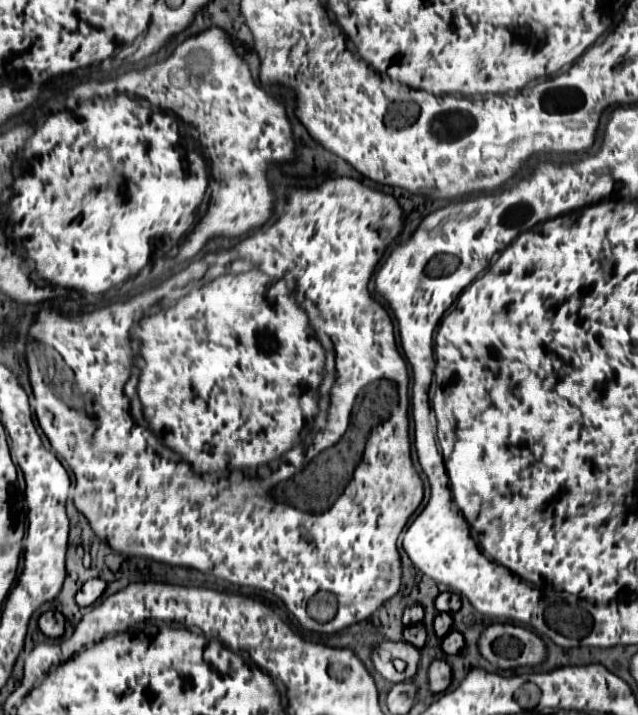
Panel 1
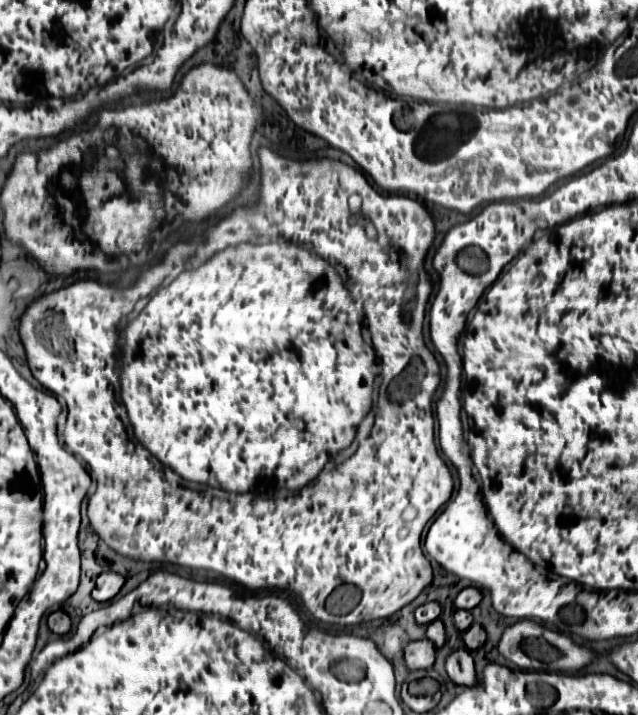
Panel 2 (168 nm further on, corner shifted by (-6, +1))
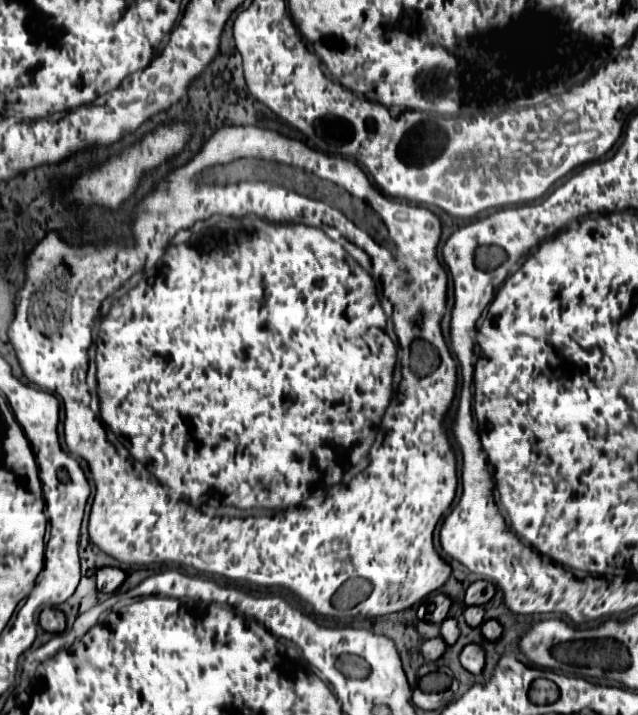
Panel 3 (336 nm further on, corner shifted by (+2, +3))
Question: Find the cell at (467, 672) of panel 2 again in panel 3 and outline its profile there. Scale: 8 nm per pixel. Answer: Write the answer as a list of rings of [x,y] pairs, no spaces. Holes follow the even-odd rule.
[[[466,645],[460,651],[458,659],[460,659],[460,665],[472,675],[478,675],[484,667],[484,651],[478,645]]]

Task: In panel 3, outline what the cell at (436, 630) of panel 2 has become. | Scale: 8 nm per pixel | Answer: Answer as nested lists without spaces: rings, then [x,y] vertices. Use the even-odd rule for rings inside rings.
[[[448,617],[446,621],[440,623],[440,637],[444,639],[446,645],[456,643],[456,639],[458,639],[458,625],[456,625],[456,619]]]

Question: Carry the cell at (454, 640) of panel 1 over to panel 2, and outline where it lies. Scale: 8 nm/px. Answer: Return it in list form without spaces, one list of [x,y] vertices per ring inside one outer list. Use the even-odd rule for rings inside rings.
[[[474,623],[466,633],[464,633],[464,643],[466,643],[466,649],[474,651],[478,647],[482,647],[486,643],[486,631],[482,625]]]

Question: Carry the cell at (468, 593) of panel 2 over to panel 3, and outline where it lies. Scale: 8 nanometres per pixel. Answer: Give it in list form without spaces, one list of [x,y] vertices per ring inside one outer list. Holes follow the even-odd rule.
[[[476,581],[466,589],[464,605],[484,605],[494,595],[494,585],[490,581]]]

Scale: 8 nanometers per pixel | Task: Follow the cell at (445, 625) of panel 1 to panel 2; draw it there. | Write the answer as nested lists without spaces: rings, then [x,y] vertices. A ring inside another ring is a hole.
[[[460,609],[460,611],[456,611],[454,613],[454,625],[460,629],[460,631],[466,631],[470,625],[472,625],[472,613],[470,611],[464,611],[464,609]]]

